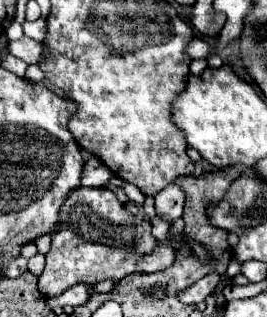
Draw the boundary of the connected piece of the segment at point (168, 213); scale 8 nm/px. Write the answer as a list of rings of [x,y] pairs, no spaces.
[[[169,184],[155,196],[155,210],[167,220],[177,220],[183,214],[183,204],[183,190],[177,184]]]

